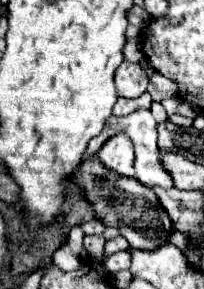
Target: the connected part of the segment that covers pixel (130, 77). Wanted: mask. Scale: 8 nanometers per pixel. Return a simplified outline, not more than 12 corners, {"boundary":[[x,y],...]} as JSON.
{"boundary":[[122,62],[114,82],[120,96],[146,92],[148,74],[140,64]]}

